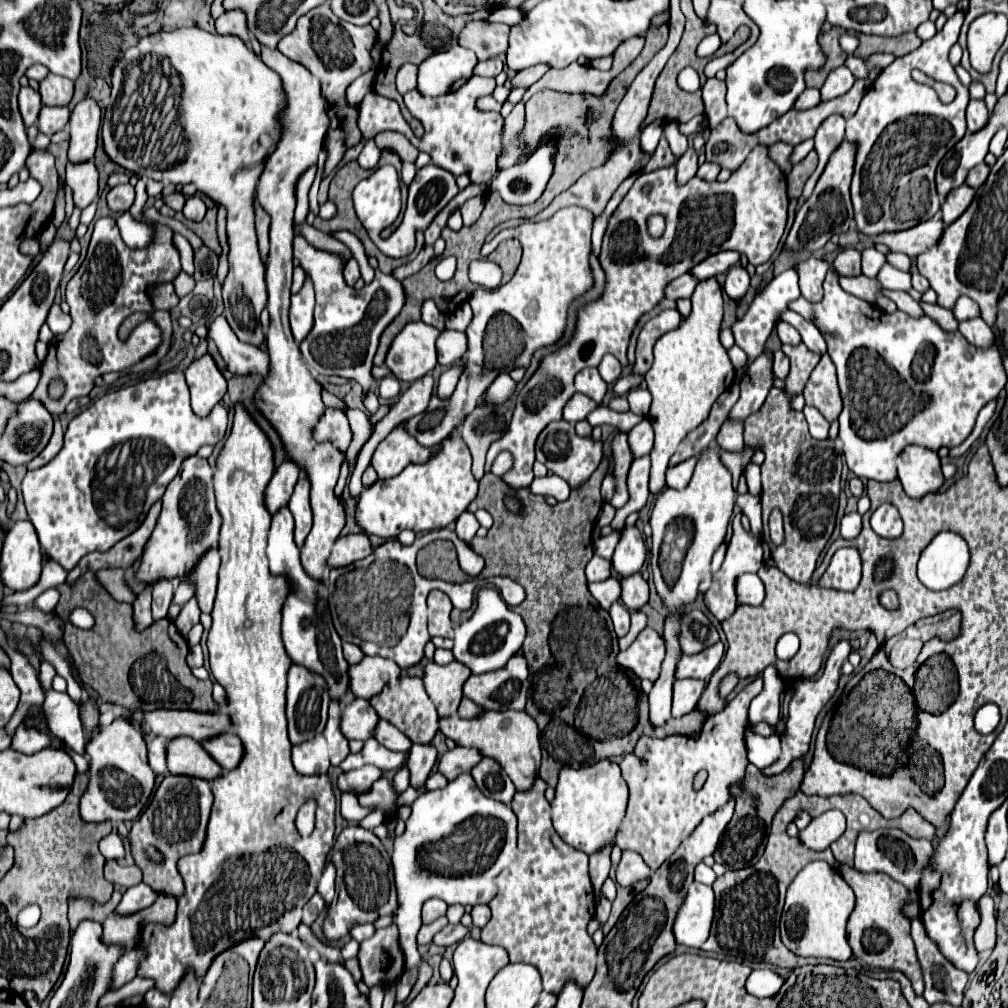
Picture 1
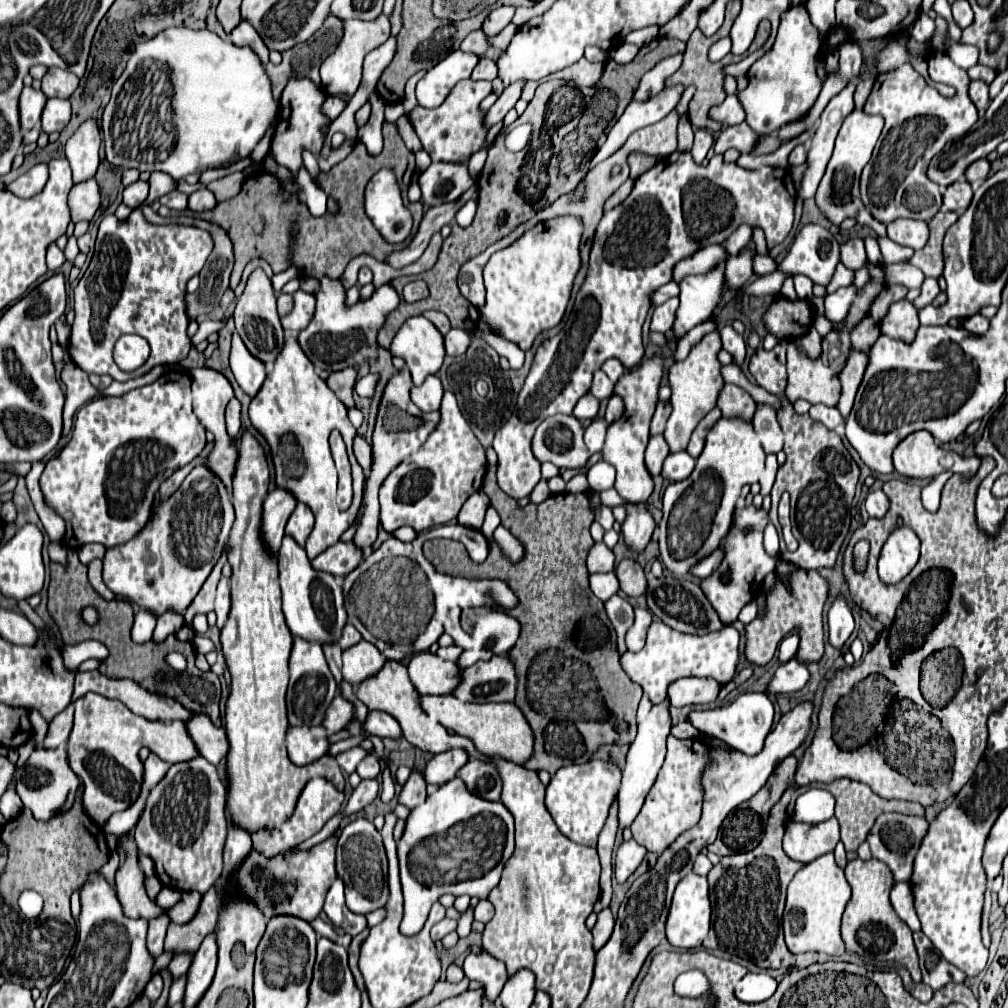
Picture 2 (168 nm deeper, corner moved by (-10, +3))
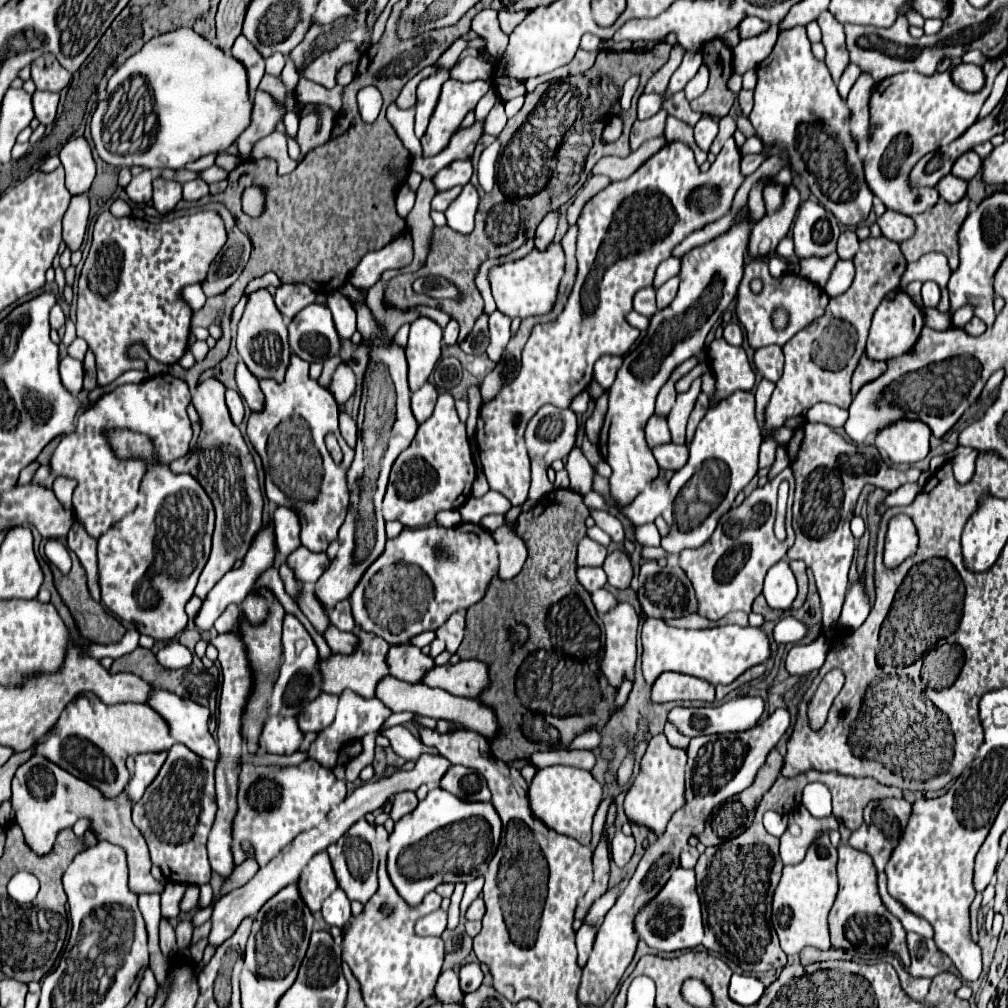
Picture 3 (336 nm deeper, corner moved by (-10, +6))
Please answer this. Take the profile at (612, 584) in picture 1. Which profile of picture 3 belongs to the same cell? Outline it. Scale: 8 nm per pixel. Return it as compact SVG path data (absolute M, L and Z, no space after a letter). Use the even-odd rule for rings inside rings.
M578 567L576 577L590 593L600 589L600 587L604 587L604 583L606 583L606 573L602 571L602 567L596 567L596 569L592 569L592 567Z

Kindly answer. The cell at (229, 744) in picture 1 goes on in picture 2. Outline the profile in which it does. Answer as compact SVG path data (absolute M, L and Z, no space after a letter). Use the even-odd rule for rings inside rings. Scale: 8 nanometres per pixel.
M194 714L194 718L186 724L190 730L190 736L194 738L200 754L218 766L228 756L228 736L224 728L216 728L210 718L204 714Z

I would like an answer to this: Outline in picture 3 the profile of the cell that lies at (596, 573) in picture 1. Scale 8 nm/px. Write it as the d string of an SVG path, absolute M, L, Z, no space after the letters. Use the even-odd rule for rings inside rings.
M584 537L580 543L578 543L578 565L584 567L602 567L602 559L606 559L608 555L608 549L588 537Z

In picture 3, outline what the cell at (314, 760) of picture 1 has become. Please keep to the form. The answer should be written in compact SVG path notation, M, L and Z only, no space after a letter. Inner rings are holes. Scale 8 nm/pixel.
M268 717L262 733L260 733L260 747L266 753L278 755L292 755L298 751L302 743L302 731L298 731L298 723L294 717Z

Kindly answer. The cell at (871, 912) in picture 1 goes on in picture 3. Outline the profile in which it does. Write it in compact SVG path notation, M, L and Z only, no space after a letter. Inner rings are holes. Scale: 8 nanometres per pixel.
M838 845L838 895L828 915L830 943L840 949L854 949L860 955L886 955L894 953L900 957L904 967L910 965L906 931L898 919L886 911L876 885L876 869L870 855L852 849L850 845Z

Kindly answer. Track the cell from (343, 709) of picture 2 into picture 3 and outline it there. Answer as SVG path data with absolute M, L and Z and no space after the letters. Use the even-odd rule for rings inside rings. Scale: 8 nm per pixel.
M320 693L314 701L310 701L308 705L304 705L302 711L296 715L298 727L304 733L306 731L314 731L314 733L322 731L324 727L328 727L334 721L336 703L338 703L338 697L336 695Z

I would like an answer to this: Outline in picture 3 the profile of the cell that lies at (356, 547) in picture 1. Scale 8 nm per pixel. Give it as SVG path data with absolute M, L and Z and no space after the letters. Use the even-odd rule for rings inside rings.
M300 545L286 557L286 565L294 571L294 577L306 585L306 583L316 583L330 565L330 561L326 553L312 553L310 549Z

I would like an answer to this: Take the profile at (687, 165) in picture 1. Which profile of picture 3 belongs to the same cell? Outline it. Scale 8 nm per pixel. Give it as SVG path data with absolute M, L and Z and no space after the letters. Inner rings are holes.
M704 115L696 125L694 125L694 137L696 137L696 143L708 151L714 137L718 133L718 121L712 117L712 115Z

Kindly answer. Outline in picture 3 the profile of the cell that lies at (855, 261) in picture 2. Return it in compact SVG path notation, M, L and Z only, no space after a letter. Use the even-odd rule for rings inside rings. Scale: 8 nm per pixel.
M850 229L844 231L844 233L840 233L840 237L838 237L838 249L836 249L838 257L840 259L852 259L856 255L856 251L858 251L858 237L856 237L856 233L850 231Z

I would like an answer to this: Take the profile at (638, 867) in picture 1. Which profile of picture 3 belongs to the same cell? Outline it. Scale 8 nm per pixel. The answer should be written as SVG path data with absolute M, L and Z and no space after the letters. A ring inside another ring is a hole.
M616 831L610 841L610 851L612 851L612 861L618 867L624 867L634 853L634 837L632 835L626 837L622 831Z

